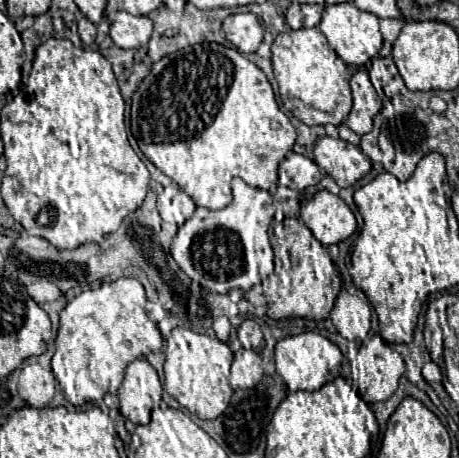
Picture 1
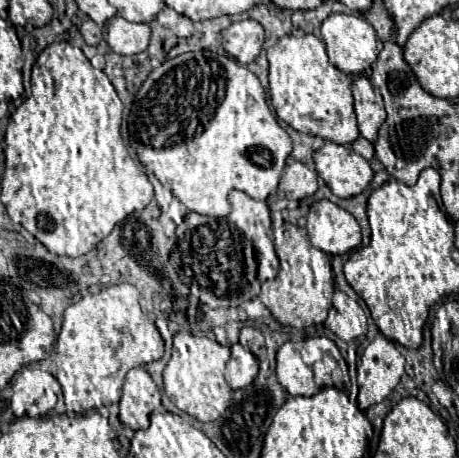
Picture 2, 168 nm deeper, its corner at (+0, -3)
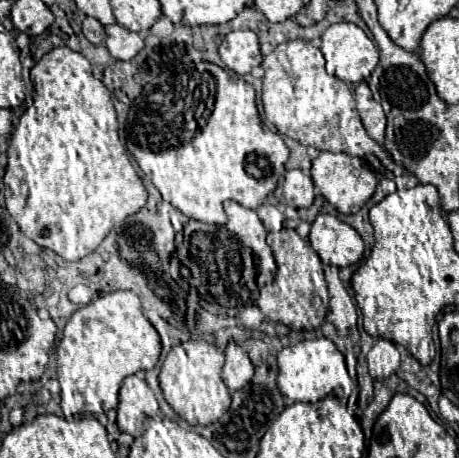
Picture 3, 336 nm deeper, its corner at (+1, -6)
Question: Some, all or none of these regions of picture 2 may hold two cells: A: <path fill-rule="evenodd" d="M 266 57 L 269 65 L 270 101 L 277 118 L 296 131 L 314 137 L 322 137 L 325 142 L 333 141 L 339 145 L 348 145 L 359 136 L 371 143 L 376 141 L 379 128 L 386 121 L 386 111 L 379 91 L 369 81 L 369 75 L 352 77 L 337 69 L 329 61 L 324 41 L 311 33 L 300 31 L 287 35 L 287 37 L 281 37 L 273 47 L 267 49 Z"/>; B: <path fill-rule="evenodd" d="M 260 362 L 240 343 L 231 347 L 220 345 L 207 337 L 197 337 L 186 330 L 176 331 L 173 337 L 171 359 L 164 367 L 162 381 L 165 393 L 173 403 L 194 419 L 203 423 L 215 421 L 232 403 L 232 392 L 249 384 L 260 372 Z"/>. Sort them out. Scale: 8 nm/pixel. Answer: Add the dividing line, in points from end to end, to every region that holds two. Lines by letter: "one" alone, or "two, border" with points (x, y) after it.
A: two, border (353, 77), (351, 80), (353, 112), (360, 135)
B: two, border (230, 348), (223, 376), (233, 390)

